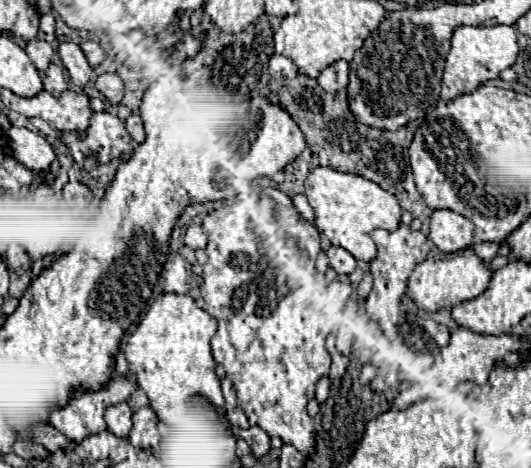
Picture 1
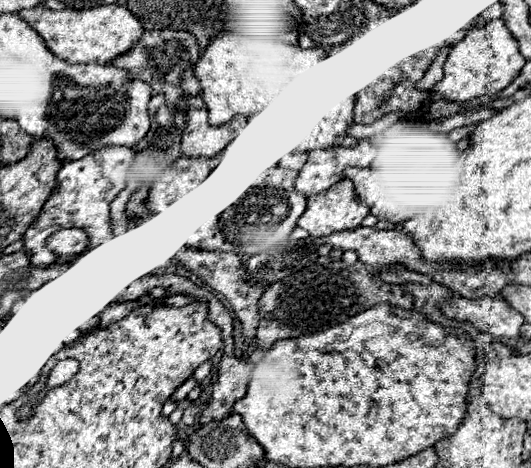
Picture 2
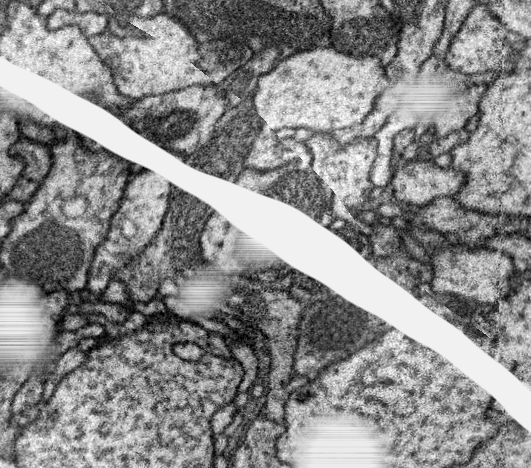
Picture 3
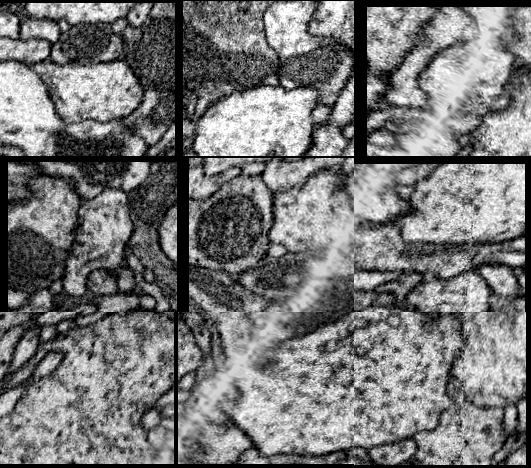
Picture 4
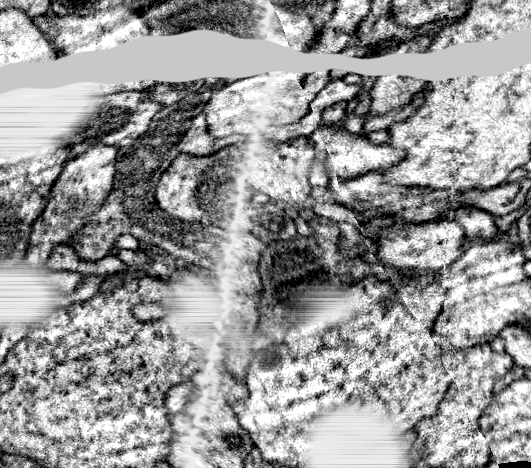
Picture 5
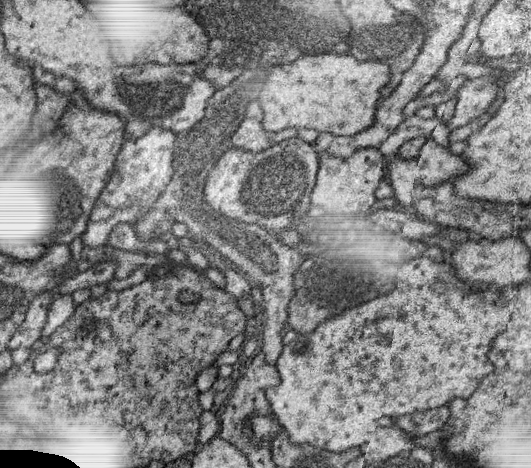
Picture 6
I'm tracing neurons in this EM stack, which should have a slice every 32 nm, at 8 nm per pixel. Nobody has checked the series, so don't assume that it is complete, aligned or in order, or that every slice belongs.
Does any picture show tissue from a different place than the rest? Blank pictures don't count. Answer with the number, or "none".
1

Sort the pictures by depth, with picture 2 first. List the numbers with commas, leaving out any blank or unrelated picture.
2, 4, 6, 5, 3

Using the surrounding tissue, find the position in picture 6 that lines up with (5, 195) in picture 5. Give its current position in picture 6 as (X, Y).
(68, 166)

